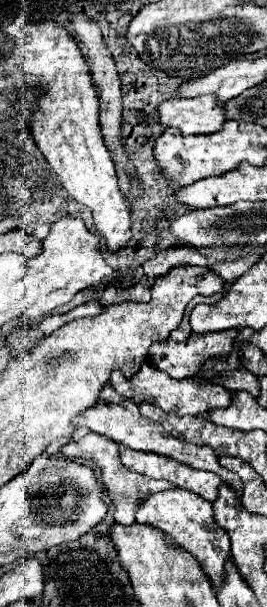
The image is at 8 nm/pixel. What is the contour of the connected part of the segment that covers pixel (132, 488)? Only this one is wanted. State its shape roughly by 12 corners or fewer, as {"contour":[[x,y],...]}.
{"contour":[[97,433],[61,447],[65,459],[91,461],[115,505],[115,521],[135,523],[149,493],[173,489],[125,469],[117,443]]}

